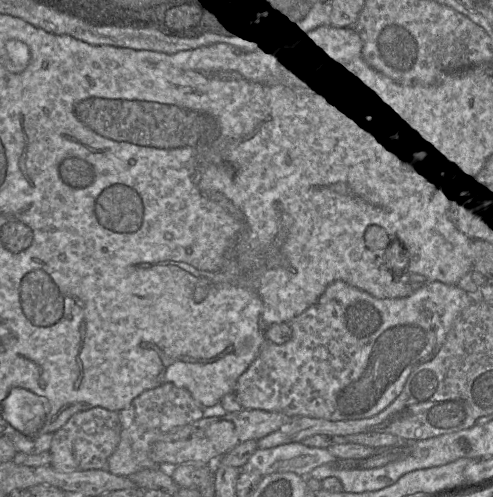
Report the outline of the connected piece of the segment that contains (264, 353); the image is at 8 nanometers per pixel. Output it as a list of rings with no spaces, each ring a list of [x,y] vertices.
[[[335,281],[326,288],[314,305],[291,322],[286,322],[292,327],[292,336],[288,342],[277,345],[266,339],[256,359],[238,378],[234,392],[244,410],[260,409],[281,412],[289,417],[312,417],[330,421],[371,418],[385,410],[401,394],[408,377],[417,367],[437,355],[455,321],[466,308],[476,303],[471,294],[474,293],[468,293],[456,285],[431,282],[407,297],[378,298],[344,281]]]

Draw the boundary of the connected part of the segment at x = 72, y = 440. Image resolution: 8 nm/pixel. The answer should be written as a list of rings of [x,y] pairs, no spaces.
[[[94,407],[74,414],[58,431],[53,433],[50,447],[50,465],[57,471],[101,470],[116,450],[122,432],[120,413]]]

